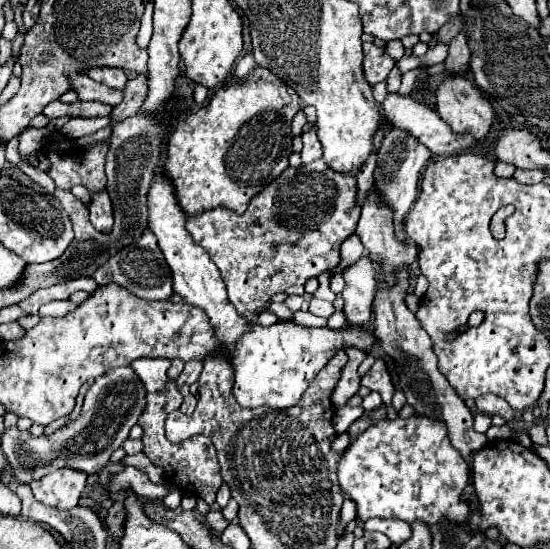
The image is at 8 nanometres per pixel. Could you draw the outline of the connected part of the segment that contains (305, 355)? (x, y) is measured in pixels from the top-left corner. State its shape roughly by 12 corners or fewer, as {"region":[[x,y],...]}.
{"region":[[254,323],[228,353],[242,407],[292,407],[360,327]]}

